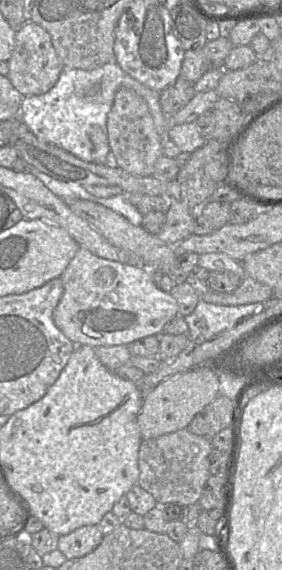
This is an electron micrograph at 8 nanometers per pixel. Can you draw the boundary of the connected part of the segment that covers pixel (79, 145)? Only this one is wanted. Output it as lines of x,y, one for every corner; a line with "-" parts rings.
116,61
93,70
64,67
56,84
43,95
26,96
19,117
41,141
58,146
86,162
93,162
94,146
89,137
93,126
107,131
107,116
117,90
129,88
142,97
148,105
155,128
160,137
169,132
169,119
160,106
160,92
143,85
124,72

